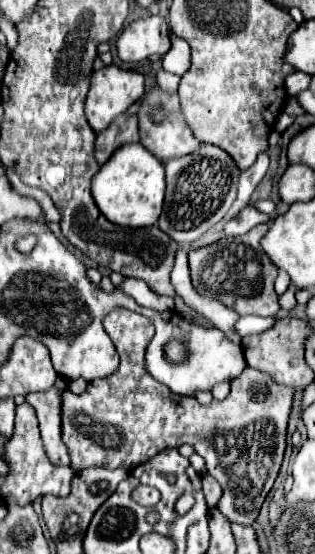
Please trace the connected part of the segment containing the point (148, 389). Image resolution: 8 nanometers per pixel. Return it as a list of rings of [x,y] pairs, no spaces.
[[[113,310],[103,322],[105,322],[107,334],[111,336],[121,356],[121,364],[113,374],[93,380],[83,394],[77,396],[71,390],[65,390],[61,394],[61,424],[63,424],[61,434],[71,456],[71,468],[75,472],[81,472],[85,468],[131,470],[143,464],[145,460],[153,458],[165,448],[193,444],[195,452],[205,458],[209,474],[223,488],[223,496],[217,504],[221,514],[231,524],[251,526],[257,520],[261,504],[267,498],[283,462],[285,430],[287,430],[287,418],[291,412],[293,390],[287,386],[279,386],[277,382],[271,382],[267,374],[247,366],[243,374],[231,382],[231,394],[223,402],[213,400],[209,406],[201,406],[195,398],[173,394],[167,386],[157,382],[145,370],[145,348],[155,334],[151,322],[145,316],[129,310]]]

